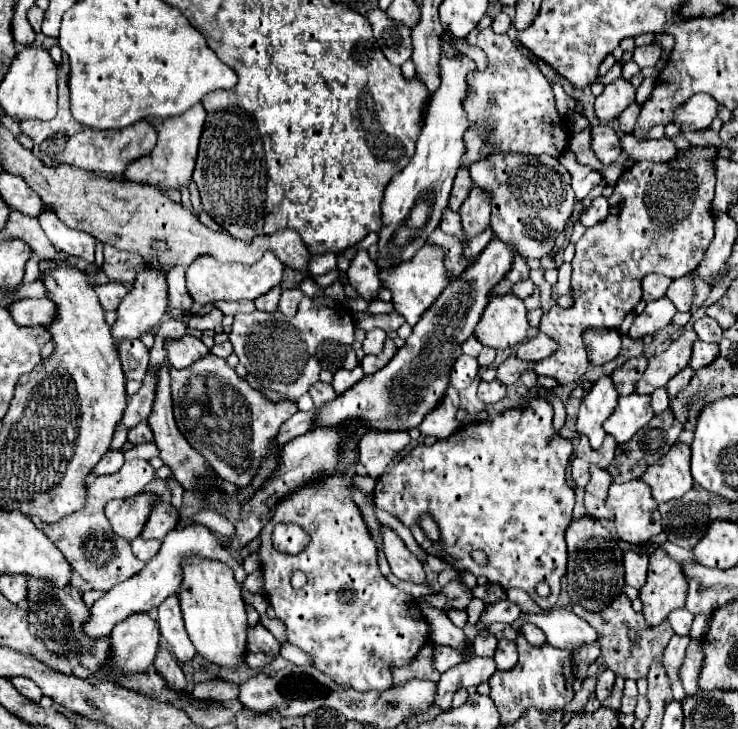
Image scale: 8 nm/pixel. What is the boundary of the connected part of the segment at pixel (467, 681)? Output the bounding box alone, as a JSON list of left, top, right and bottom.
[435,656,495,712]

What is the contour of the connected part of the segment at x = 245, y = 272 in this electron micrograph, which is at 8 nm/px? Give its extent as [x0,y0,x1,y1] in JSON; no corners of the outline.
[187,252,283,304]

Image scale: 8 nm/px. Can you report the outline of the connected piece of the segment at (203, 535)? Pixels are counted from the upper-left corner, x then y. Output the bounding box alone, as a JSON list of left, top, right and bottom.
[83,524,247,638]

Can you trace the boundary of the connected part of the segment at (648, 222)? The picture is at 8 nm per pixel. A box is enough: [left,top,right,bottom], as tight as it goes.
[535,146,717,384]

